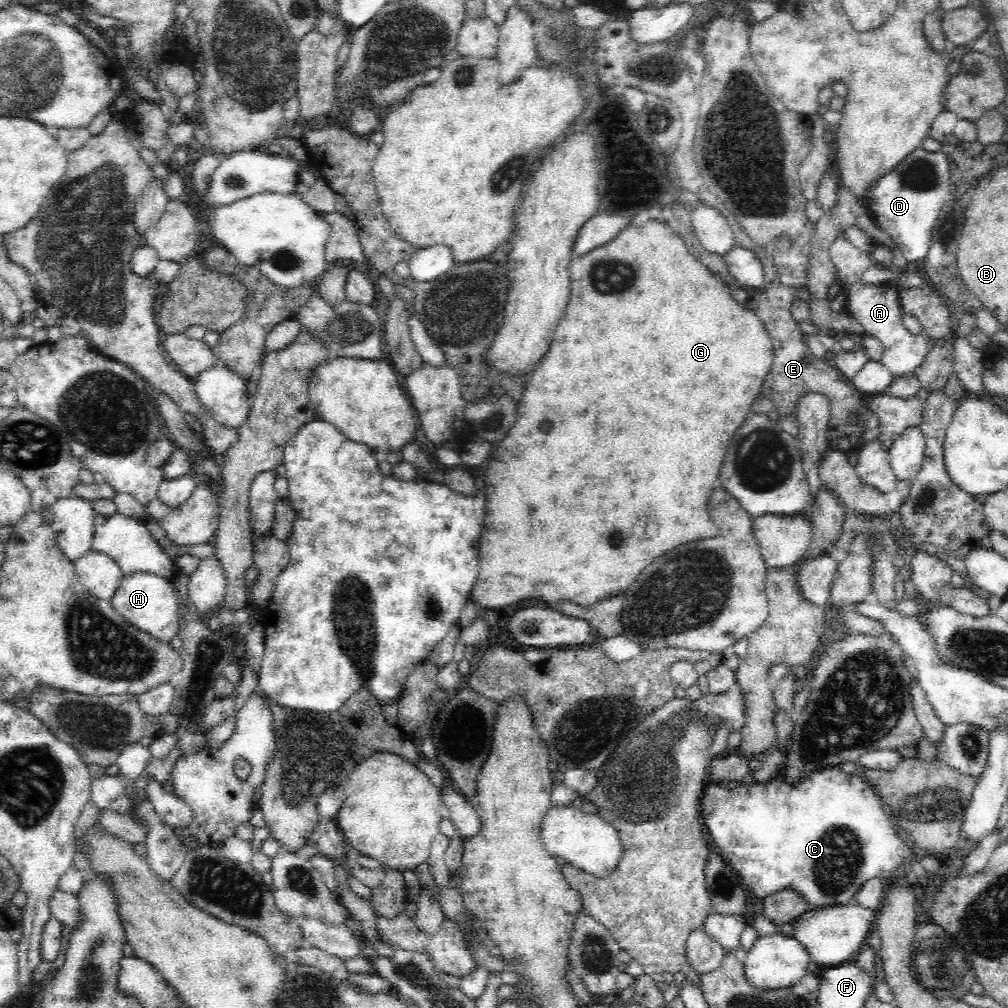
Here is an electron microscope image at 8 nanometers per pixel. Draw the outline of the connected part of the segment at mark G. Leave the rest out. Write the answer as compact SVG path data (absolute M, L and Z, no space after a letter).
M630 220L630 224L626 224L620 230L619 234L614 236L613 240L606 242L603 246L588 252L578 258L572 257L569 264L569 277L570 277L570 296L566 308L566 314L564 318L560 320L560 324L556 326L556 332L554 332L554 338L552 338L552 344L550 344L550 352L546 354L546 358L542 358L542 362L534 368L528 384L526 384L526 390L524 390L524 396L522 400L518 402L518 420L516 424L512 425L512 428L508 431L508 434L500 441L498 448L494 449L494 455L489 460L488 469L485 472L485 487L484 493L486 497L486 522L484 524L484 530L482 530L482 538L478 542L478 552L480 552L480 572L478 572L478 580L472 587L470 592L470 598L476 604L484 606L484 608L502 608L502 606L510 606L510 604L516 604L520 600L536 600L536 602L542 602L542 604L556 604L556 602L562 602L562 600L569 600L575 602L580 606L590 606L590 604L598 603L602 601L602 598L606 599L612 594L620 594L624 592L636 578L638 574L652 562L656 560L658 556L666 554L668 550L680 546L680 544L686 544L686 542L692 542L692 540L700 540L700 538L710 538L718 532L717 526L713 520L710 520L710 514L706 510L708 506L708 498L712 494L712 488L714 488L714 480L718 478L718 472L720 472L720 466L724 462L724 456L726 456L726 450L734 438L734 434L738 432L738 428L742 426L742 422L746 420L746 416L750 414L752 410L752 404L754 400L759 397L764 384L764 379L768 376L773 365L774 349L771 343L770 337L768 336L767 330L764 328L764 324L758 319L757 315L744 309L735 298L732 296L733 287L728 285L728 282L722 281L720 276L706 267L704 264L692 255L687 247L685 246L684 240L677 234L677 230L670 227L665 220L647 220L642 224L634 224Z

